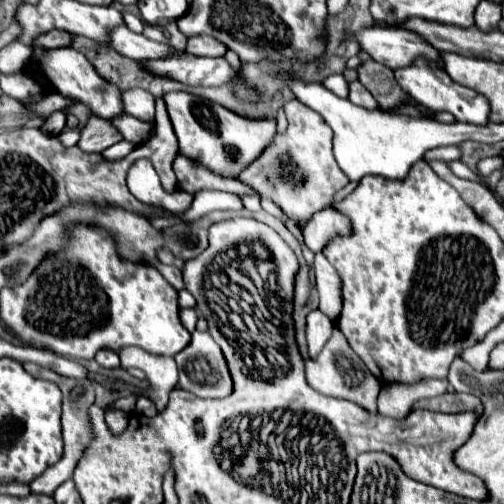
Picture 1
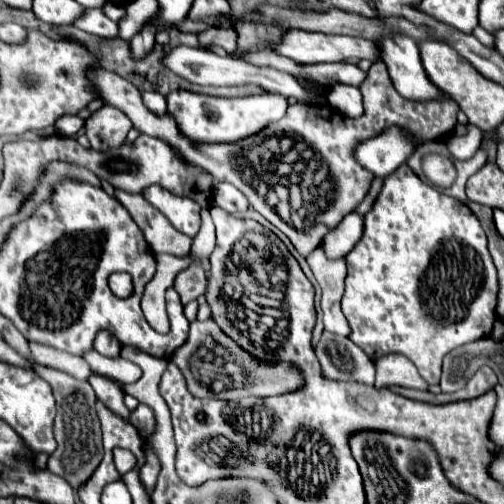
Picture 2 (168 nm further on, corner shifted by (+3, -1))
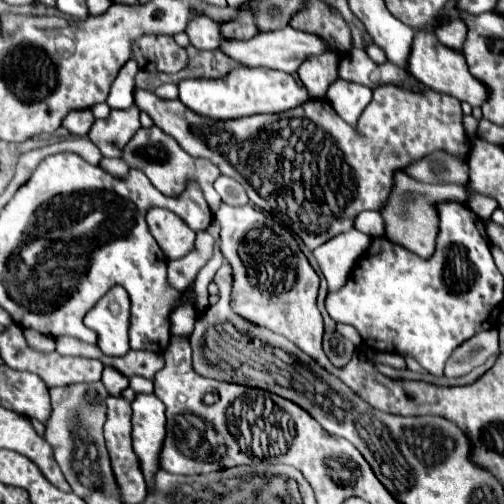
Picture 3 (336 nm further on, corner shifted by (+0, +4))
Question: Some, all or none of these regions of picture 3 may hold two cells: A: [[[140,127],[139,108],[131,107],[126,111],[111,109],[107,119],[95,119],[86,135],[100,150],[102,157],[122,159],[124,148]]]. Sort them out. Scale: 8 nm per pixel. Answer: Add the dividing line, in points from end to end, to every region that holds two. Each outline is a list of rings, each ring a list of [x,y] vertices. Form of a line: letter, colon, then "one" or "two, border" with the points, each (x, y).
A: one

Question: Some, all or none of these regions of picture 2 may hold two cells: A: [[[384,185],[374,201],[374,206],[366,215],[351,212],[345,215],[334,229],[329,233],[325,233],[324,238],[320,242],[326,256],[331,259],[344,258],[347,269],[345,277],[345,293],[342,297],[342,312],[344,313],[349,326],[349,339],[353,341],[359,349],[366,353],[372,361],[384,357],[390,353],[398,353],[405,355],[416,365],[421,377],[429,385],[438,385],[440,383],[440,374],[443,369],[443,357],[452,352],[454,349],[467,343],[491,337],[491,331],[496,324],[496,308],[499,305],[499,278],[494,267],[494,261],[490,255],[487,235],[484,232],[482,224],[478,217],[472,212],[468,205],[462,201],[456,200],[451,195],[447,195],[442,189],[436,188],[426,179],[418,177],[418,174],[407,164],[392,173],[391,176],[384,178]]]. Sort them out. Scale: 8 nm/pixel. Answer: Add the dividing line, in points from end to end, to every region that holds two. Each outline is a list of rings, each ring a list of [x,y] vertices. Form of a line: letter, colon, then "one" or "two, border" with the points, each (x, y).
A: two, border (363, 216), (361, 236), (342, 257)

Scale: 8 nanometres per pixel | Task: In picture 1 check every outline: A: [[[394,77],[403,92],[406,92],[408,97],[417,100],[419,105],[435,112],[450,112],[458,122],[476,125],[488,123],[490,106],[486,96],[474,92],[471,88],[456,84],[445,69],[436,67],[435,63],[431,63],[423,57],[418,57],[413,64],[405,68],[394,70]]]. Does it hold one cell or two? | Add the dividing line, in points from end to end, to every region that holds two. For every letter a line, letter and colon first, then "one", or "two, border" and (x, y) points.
A: one

